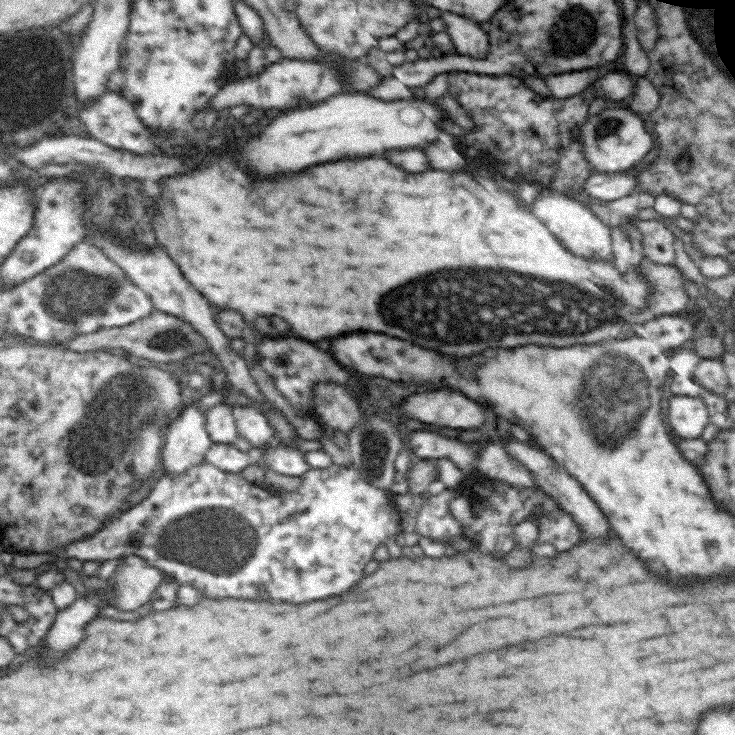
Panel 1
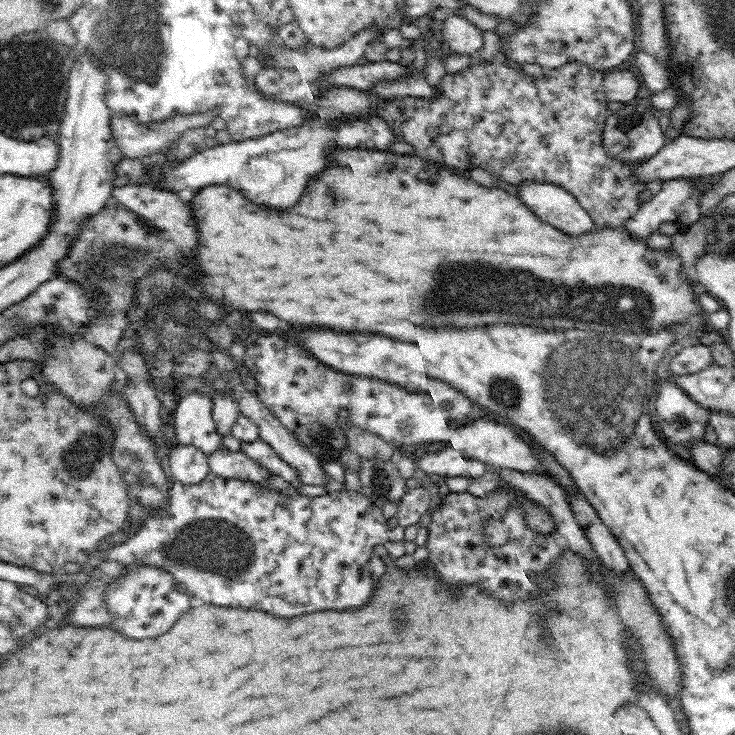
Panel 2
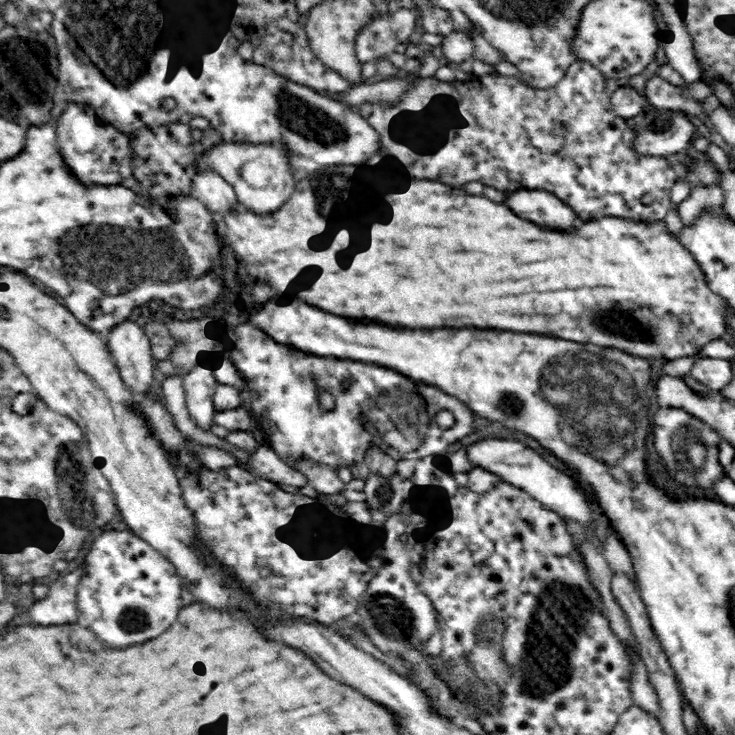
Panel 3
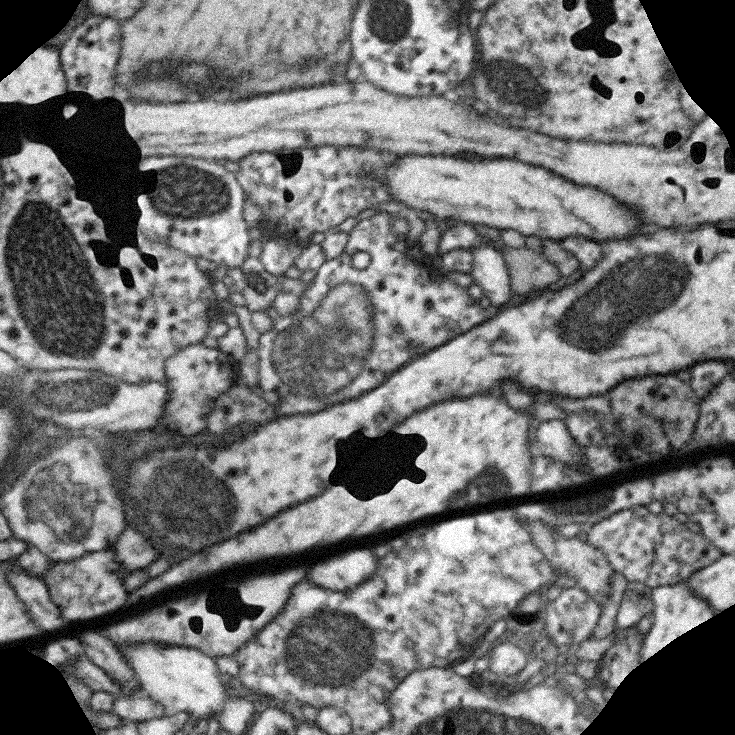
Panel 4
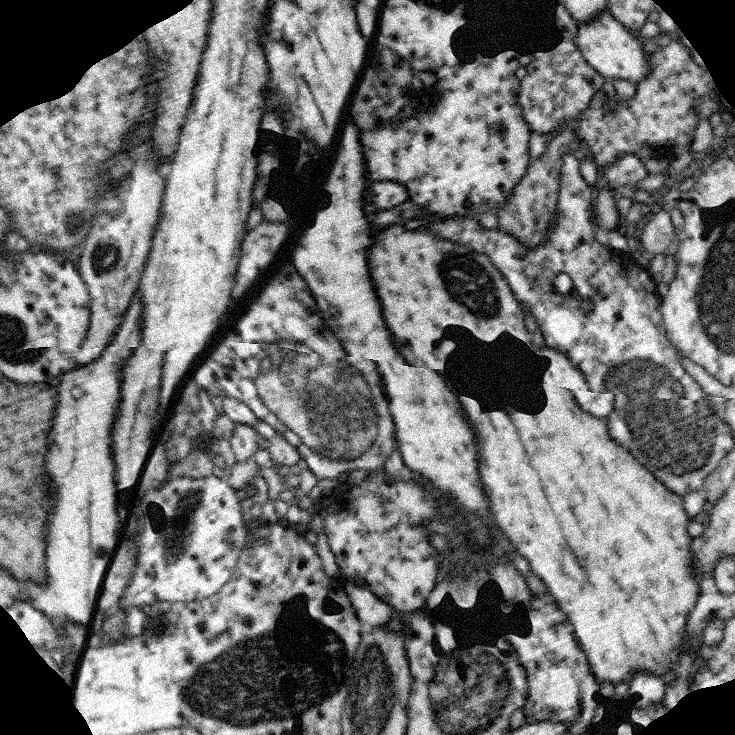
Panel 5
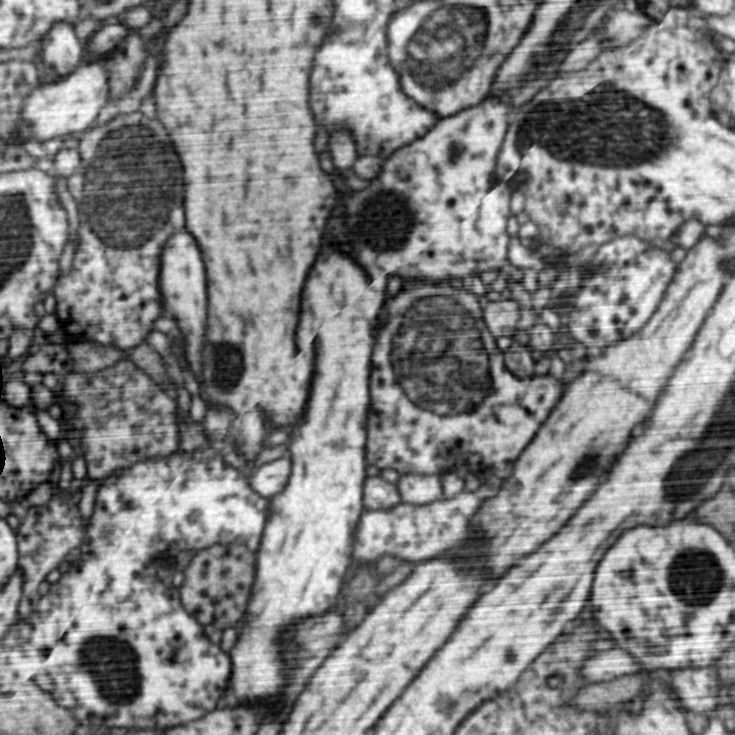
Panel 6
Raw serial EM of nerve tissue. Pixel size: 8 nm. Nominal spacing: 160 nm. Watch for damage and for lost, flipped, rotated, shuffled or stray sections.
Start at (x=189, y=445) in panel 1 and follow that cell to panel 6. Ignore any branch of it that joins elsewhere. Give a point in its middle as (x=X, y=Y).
(x=378, y=495)

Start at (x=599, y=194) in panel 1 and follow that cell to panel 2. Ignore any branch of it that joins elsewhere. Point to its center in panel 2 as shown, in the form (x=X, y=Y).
(x=686, y=157)

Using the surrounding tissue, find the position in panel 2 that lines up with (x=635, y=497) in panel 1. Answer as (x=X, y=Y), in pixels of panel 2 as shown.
(x=624, y=480)

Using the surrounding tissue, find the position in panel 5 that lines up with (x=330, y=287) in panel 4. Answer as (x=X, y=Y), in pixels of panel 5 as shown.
(x=275, y=399)

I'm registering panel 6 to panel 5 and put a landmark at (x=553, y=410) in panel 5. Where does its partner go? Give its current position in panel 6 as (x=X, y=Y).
(x=223, y=250)

